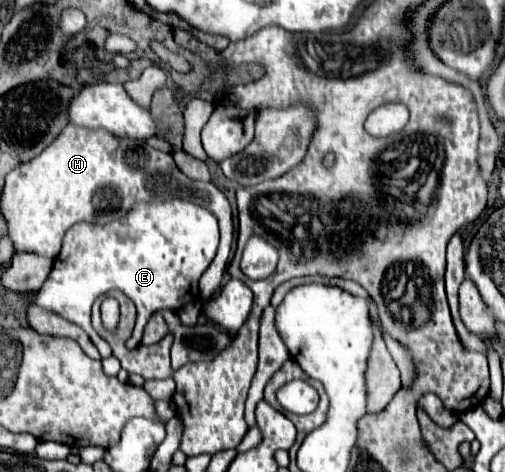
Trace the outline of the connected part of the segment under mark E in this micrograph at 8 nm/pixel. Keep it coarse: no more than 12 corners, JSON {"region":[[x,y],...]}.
{"region":[[183,202],[75,224],[35,302],[91,326],[107,290],[157,310],[197,302],[217,218]]}

